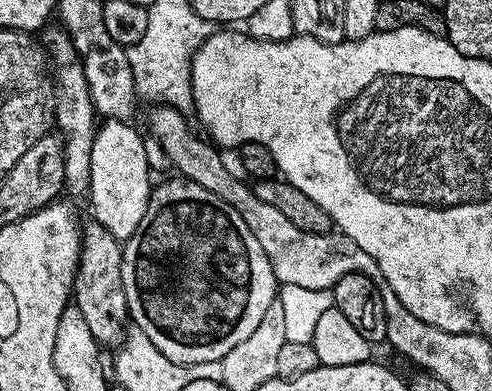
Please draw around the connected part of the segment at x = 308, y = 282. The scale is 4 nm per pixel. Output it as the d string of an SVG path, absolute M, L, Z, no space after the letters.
M154 106L149 110L151 111L149 135L158 140L171 165L174 168L178 167L182 171L179 173L185 179L204 186L204 190L228 202L228 206L232 206L240 214L240 218L244 218L248 230L256 234L256 242L260 242L264 254L268 254L268 262L272 262L272 270L276 274L279 285L295 284L304 286L304 290L324 290L333 289L334 284L340 282L340 278L344 278L344 274L355 272L365 276L380 277L380 266L372 258L372 254L364 254L364 250L360 250L356 242L333 231L300 230L292 226L292 222L288 222L288 218L284 218L284 214L280 214L276 206L268 206L268 202L260 202L260 198L256 198L253 187L245 179L232 175L229 167L225 163L222 165L222 160L218 157L219 149L209 139L201 135L198 137L190 129L191 121L181 116L176 109Z

